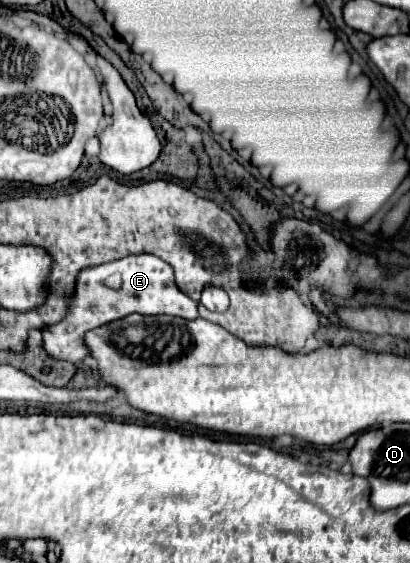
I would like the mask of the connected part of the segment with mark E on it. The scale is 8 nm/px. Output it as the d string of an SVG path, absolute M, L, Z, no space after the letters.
M130 255L120 261L84 269L78 275L76 297L72 299L68 317L54 327L42 329L44 349L54 359L80 365L88 357L88 347L84 347L86 331L92 331L96 327L102 327L104 323L122 319L130 313L172 315L172 317L182 317L182 319L196 319L198 305L192 299L188 299L182 291L178 291L174 283L172 267L166 261L154 255Z

